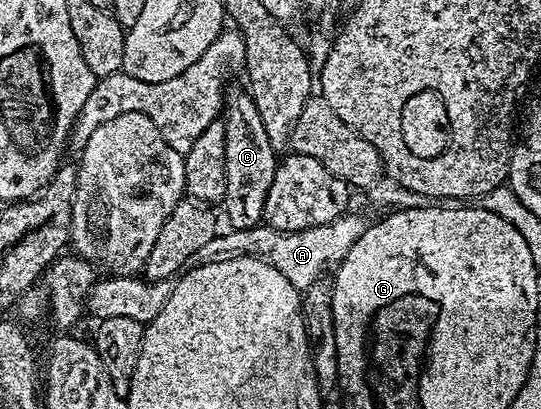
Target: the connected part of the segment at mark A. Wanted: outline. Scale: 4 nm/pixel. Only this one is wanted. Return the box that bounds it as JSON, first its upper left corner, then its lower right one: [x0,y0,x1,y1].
[193,212,367,292]

